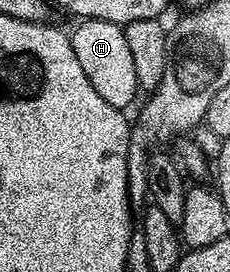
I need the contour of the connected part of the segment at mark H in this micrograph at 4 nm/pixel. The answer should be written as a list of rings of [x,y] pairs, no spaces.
[[[91,18],[82,21],[80,25],[77,31],[72,31],[71,41],[75,56],[79,56],[79,64],[83,64],[85,80],[92,93],[105,101],[109,108],[131,105],[133,97],[139,94],[139,87],[135,76],[135,63],[131,61],[124,29],[118,23],[102,18]]]

